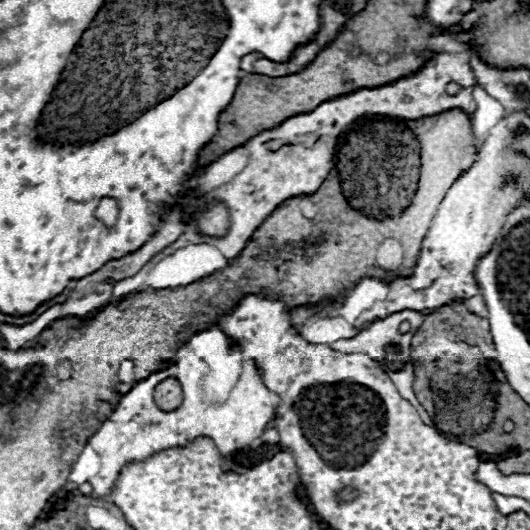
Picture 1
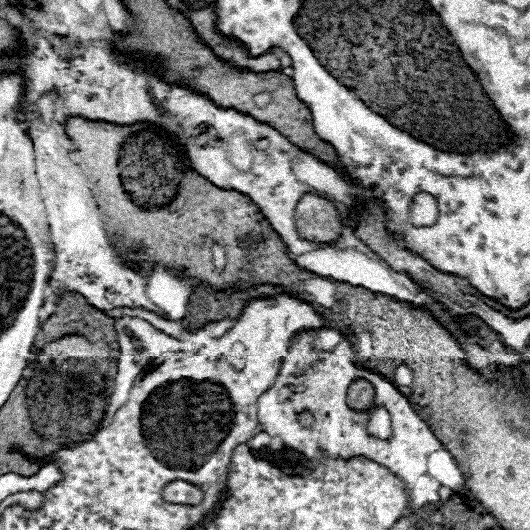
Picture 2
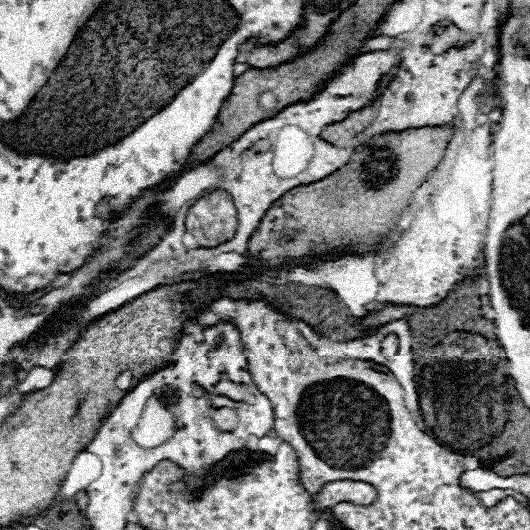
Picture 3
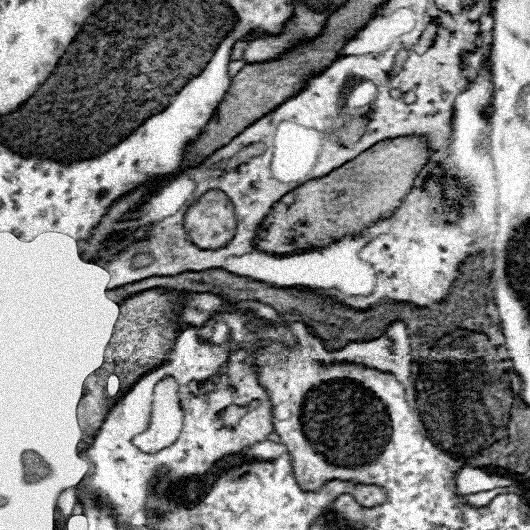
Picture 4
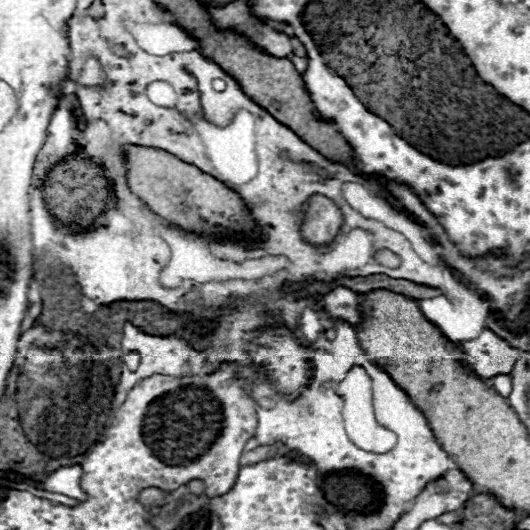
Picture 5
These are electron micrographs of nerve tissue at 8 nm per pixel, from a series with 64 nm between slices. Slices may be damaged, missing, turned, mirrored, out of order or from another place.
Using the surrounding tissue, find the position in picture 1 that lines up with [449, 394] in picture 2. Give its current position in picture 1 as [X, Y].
[80, 394]

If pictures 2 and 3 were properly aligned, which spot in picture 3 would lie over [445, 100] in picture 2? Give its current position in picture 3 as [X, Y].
[84, 100]

